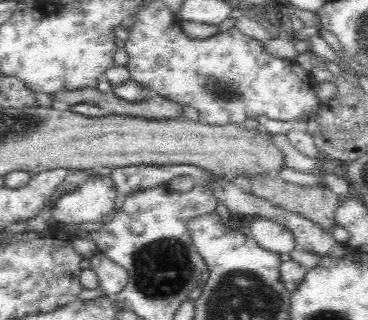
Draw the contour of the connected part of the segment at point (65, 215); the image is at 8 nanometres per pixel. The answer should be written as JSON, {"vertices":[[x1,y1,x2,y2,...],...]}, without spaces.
{"vertices":[[93,175,74,192,66,193,51,208,55,224,75,225,81,222,100,222,117,209,117,190,110,176]]}

